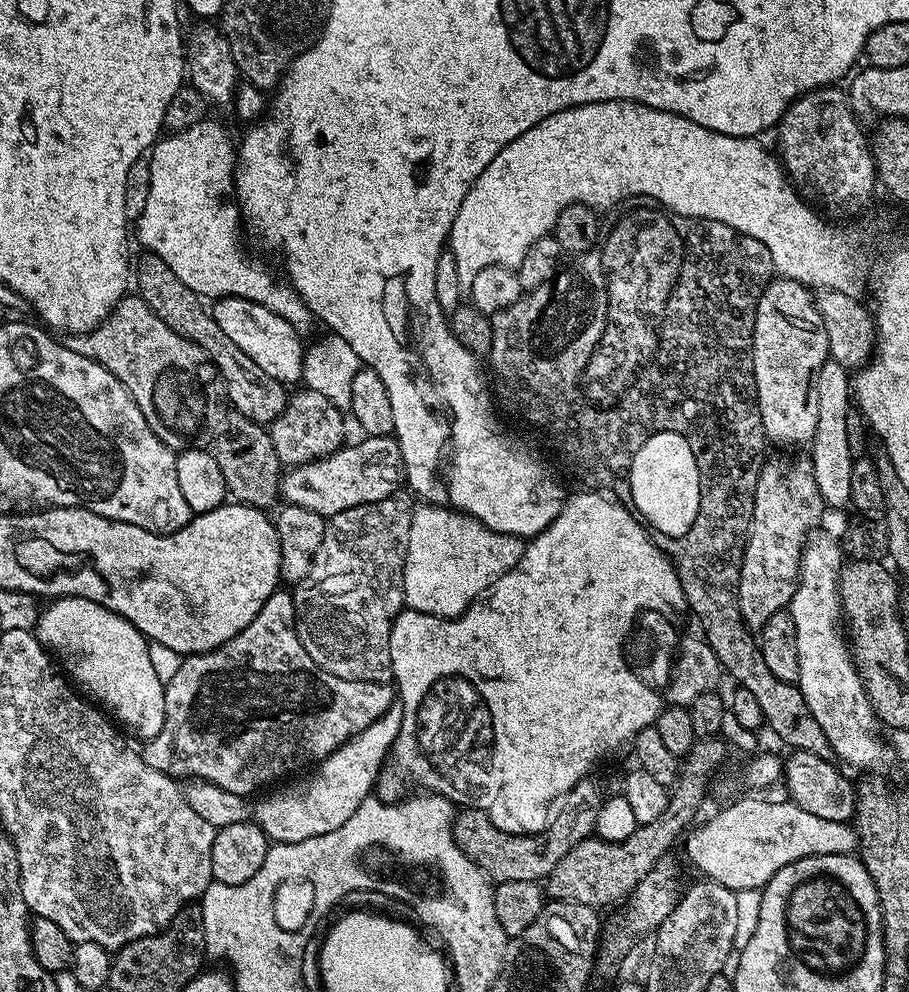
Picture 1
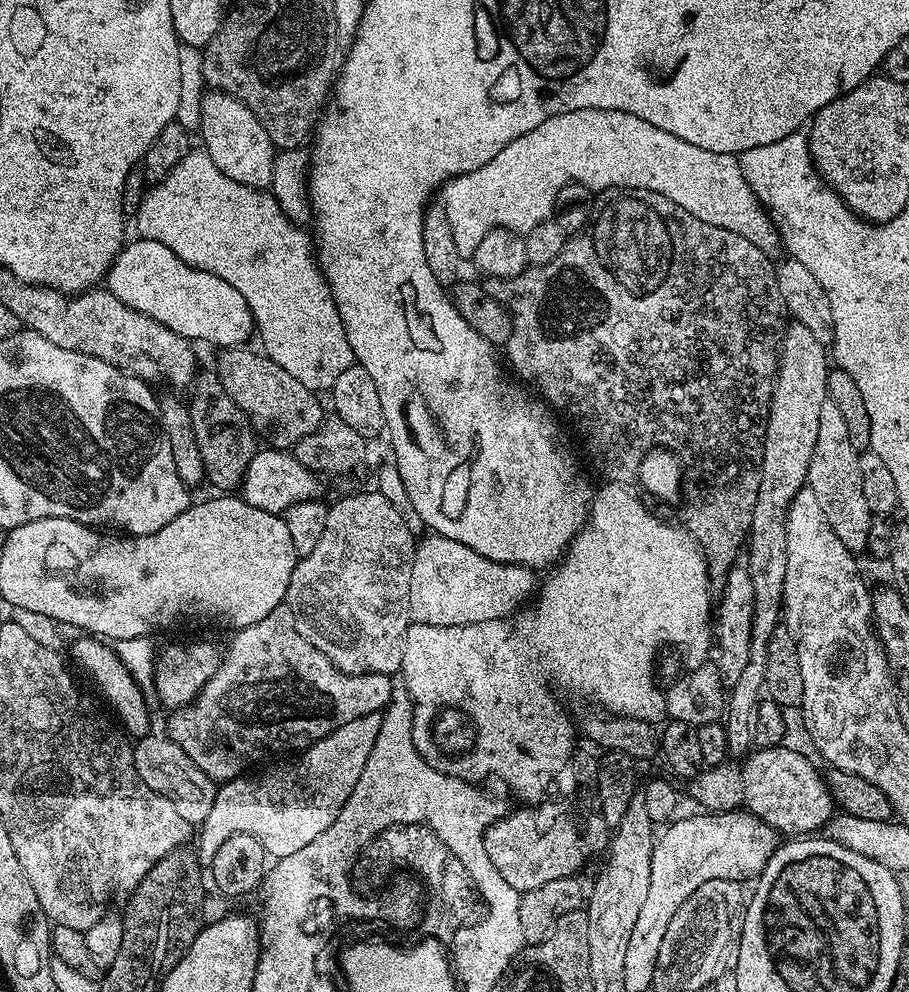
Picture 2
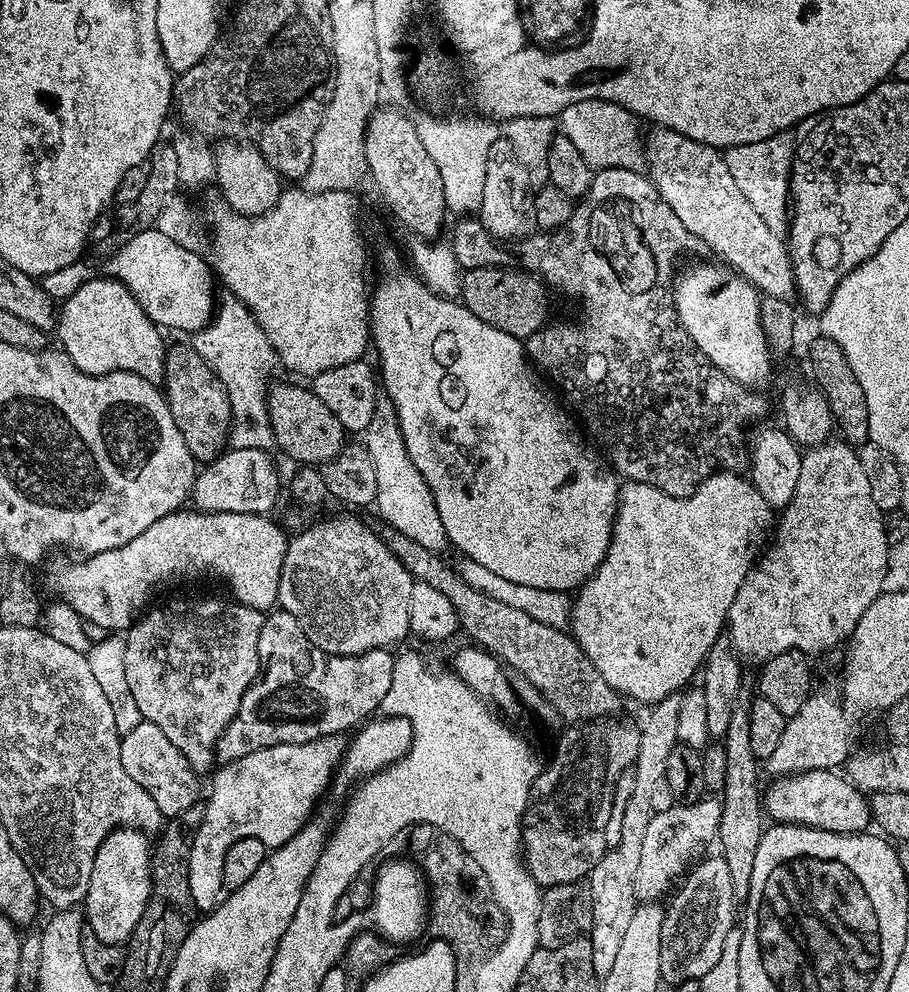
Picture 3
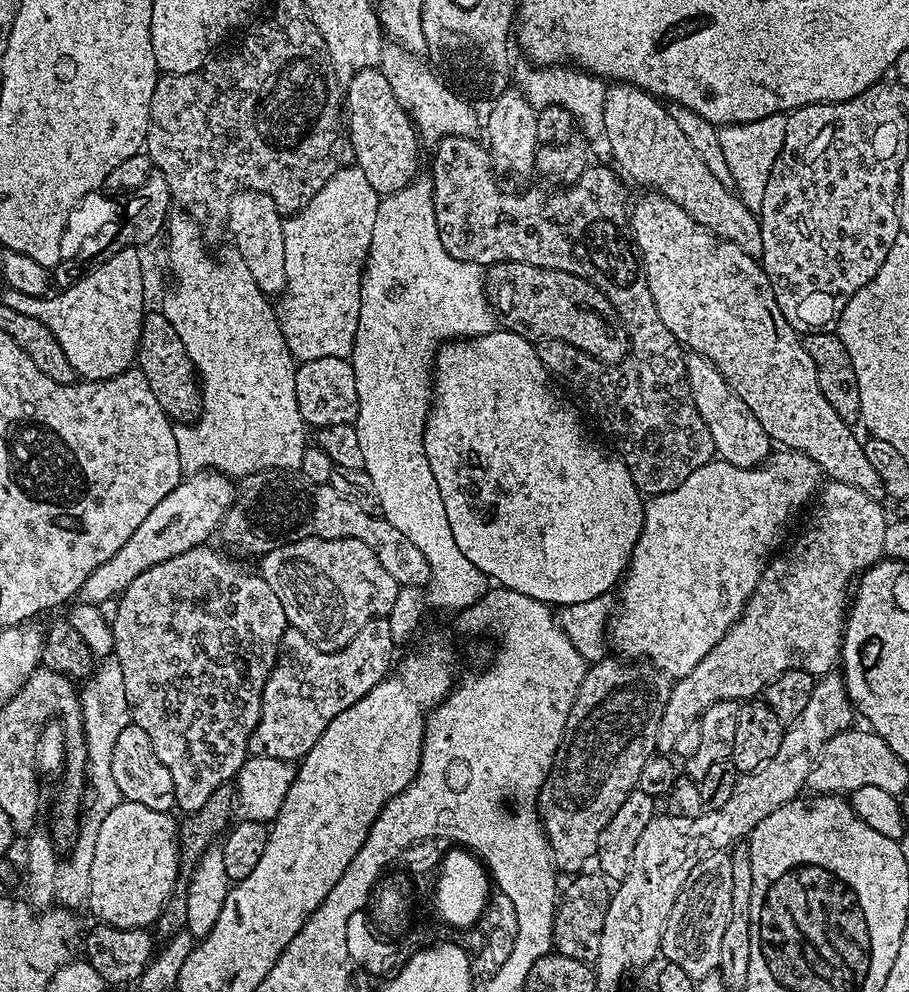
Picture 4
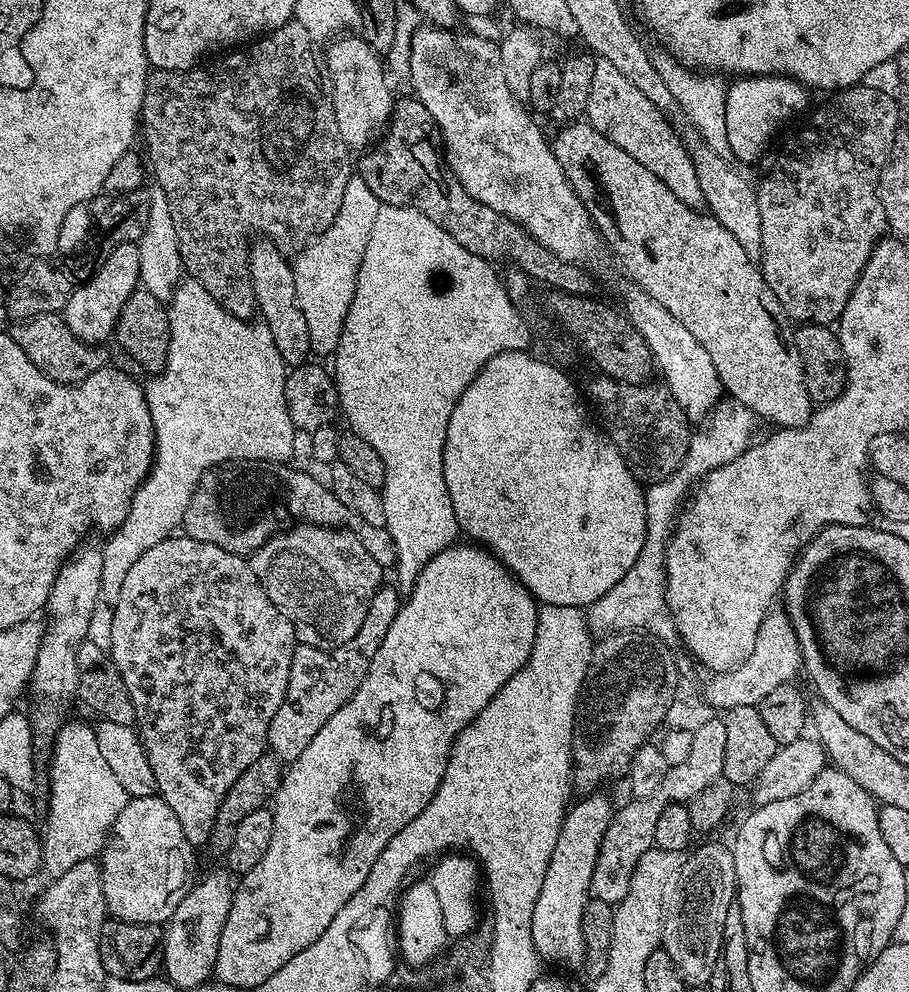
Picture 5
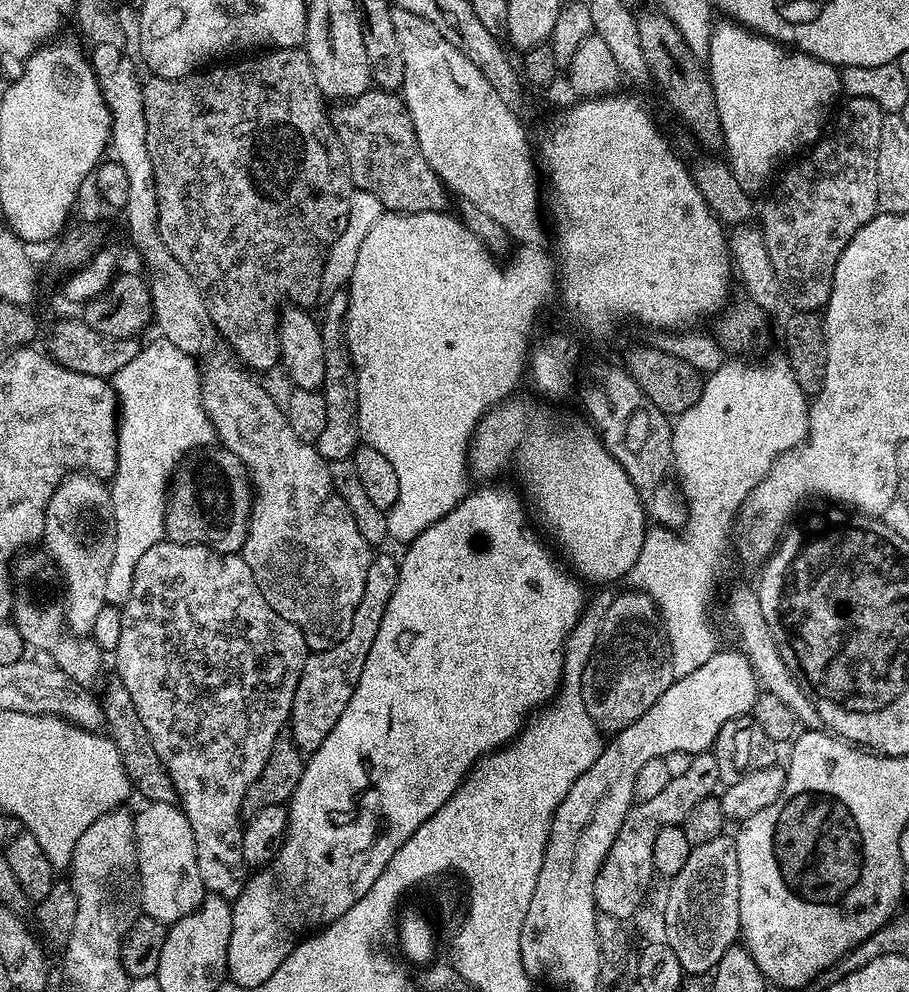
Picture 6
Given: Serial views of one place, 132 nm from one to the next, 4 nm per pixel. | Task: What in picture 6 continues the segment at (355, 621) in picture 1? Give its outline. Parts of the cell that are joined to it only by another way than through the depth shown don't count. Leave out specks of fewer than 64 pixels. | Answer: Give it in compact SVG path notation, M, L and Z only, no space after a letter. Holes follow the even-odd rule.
M216 360L209 368L203 369L200 377L200 401L204 404L206 414L212 423L212 429L216 432L216 440L243 462L244 469L248 472L248 479L254 489L252 517L248 519L248 533L242 555L246 566L250 566L250 574L254 574L254 582L258 582L258 590L264 595L266 602L270 602L270 606L274 606L274 610L278 610L278 614L282 614L282 618L286 618L286 622L294 622L294 626L298 626L298 630L302 630L304 640L312 652L321 652L342 642L346 638L346 634L350 634L350 626L354 622L358 602L362 602L362 594L366 590L366 570L370 570L374 548L373 545L366 542L366 538L362 538L362 533L358 530L358 522L354 522L354 514L350 510L350 506L346 506L346 502L338 494L328 469L329 461L320 457L320 452L316 449L315 444L302 442L302 438L298 438L298 434L294 434L294 430L290 430L290 422L286 418L281 401L276 401L256 381L259 379L251 371L245 370L239 363L231 363L227 364L224 360Z

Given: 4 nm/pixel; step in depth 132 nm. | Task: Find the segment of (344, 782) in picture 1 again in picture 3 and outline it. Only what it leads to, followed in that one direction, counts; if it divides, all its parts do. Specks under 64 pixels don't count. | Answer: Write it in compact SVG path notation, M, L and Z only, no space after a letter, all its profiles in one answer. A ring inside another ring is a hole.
M343 735L323 736L317 740L297 744L266 746L237 760L221 763L211 773L212 789L209 792L207 789L206 792L202 826L198 826L194 842L190 846L190 898L194 898L197 910L207 914L216 907L224 888L222 862L226 859L226 850L230 850L234 842L242 838L258 838L258 842L262 842L269 850L280 848L286 842L290 842L294 834L298 834L302 825L313 819L315 812L312 811L315 810L316 803L323 798L332 776L334 780L337 775L340 762L344 759L344 751L347 749L348 740Z

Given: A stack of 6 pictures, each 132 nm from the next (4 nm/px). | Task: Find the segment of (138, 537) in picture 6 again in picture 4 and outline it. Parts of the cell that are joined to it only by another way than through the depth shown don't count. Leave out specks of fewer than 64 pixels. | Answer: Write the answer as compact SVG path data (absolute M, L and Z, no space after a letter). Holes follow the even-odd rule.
M173 211L169 215L166 225L166 237L168 236L168 268L172 271L172 289L164 296L162 311L164 317L178 330L178 338L182 338L182 346L186 346L186 354L190 362L196 367L198 383L206 393L203 397L202 415L195 422L180 422L174 427L174 438L178 442L178 458L180 459L181 469L185 473L193 474L196 472L223 472L233 478L243 478L251 472L271 472L273 470L296 470L302 462L302 454L306 447L304 441L304 431L306 425L302 414L298 410L298 398L294 398L294 378L298 361L290 354L290 346L286 346L286 338L282 334L280 317L274 304L271 304L269 297L254 282L254 277L250 275L250 270L246 270L246 262L242 262L242 254L238 254L235 246L227 246L221 250L217 256L211 256L208 248L204 245L204 236L200 233L200 224L192 216L187 216L184 212Z

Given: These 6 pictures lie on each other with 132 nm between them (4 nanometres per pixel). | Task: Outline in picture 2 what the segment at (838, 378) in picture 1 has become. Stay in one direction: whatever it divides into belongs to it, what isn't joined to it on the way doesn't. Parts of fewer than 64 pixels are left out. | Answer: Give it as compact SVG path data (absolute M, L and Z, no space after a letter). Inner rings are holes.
M832 400L822 402L822 411L818 417L818 442L814 446L814 458L810 458L808 467L808 479L806 487L814 490L814 498L818 498L818 506L822 508L822 514L830 522L834 534L842 540L842 546L849 548L853 554L863 553L868 546L868 535L874 519L870 506L866 506L866 494L862 494L862 474L858 470L860 453L850 446L850 430L846 430L846 418L842 418L842 410L834 406Z

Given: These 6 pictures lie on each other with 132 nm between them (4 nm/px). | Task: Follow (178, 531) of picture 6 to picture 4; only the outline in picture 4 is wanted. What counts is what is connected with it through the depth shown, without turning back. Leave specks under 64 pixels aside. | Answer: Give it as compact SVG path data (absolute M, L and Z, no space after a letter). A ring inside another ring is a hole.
M276 470L251 472L243 477L238 484L236 501L232 503L230 510L224 515L223 522L220 523L218 536L244 552L256 552L255 554L269 552L279 544L289 544L292 540L305 540L308 536L317 536L320 540L358 538L358 542L366 542L366 546L374 550L374 558L382 562L386 574L390 574L390 578L394 578L394 582L401 588L423 588L431 581L430 566L426 558L422 558L422 550L418 550L418 546L414 546L414 542L410 542L410 538L403 536L396 527L390 526L390 522L385 520L383 515L370 513L350 498L338 494L338 490L334 490L331 483L300 488L292 496L292 476L291 471Z

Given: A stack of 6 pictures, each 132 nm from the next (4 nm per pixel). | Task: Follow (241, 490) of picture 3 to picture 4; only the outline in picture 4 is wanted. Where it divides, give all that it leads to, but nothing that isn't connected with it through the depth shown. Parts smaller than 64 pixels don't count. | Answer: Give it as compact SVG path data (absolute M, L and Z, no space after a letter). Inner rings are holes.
M196 472L188 474L181 479L180 484L130 534L130 542L114 554L114 558L106 558L98 570L94 570L86 578L86 582L80 587L78 593L79 601L104 606L104 603L115 601L150 566L158 566L158 562L166 562L166 558L174 558L191 548L198 548L209 543L208 540L219 529L224 515L230 510L230 506L236 501L237 485L233 477L223 472Z

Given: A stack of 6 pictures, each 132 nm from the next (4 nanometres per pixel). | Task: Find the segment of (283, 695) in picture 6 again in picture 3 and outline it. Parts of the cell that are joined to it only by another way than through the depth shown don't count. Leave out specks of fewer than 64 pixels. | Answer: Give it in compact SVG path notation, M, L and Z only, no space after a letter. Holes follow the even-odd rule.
M208 596L205 600L180 604L177 608L149 607L124 636L126 686L130 686L134 702L138 702L141 717L158 726L158 730L182 750L186 762L190 762L198 774L213 771L216 743L238 712L242 694L246 694L260 672L258 634L262 634L265 613L238 604L235 599L227 599L215 600Z

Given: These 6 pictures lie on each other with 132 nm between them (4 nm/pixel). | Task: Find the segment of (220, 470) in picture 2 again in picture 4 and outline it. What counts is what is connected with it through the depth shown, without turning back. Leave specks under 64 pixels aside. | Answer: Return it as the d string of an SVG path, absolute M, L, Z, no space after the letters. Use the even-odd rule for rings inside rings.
M149 311L140 328L140 345L136 351L135 363L138 370L150 382L150 390L154 390L154 398L158 398L158 406L173 422L192 422L202 412L202 389L198 383L196 367L186 354L186 346L182 346L182 338L178 338L178 330L170 326L163 311Z

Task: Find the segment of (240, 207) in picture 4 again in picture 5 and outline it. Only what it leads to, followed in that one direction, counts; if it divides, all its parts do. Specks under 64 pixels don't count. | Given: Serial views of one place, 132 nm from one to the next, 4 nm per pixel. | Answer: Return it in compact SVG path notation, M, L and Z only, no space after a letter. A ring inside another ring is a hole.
M256 238L251 241L248 250L247 283L250 285L250 296L254 301L255 311L260 312L259 319L270 330L278 354L282 354L285 365L295 366L309 359L310 326L306 326L306 314L298 302L296 275L289 261L284 261L281 245L272 238Z

